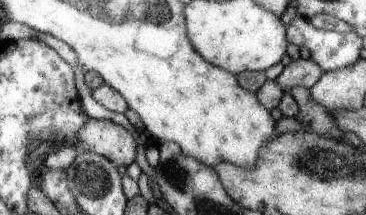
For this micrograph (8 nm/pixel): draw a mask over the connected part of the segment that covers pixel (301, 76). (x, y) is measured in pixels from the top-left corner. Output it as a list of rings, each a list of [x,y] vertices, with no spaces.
[[[311,58],[292,60],[275,79],[285,91],[296,86],[310,89],[322,77],[322,67]]]

